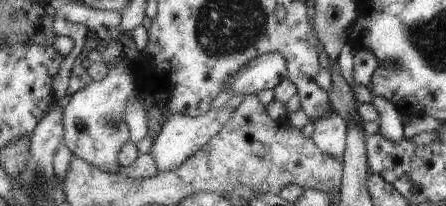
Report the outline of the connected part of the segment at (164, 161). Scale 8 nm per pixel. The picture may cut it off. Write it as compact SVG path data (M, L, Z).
M226 103L209 110L198 117L188 117L173 113L161 126L159 134L152 139L149 156L159 172L170 171L183 164L183 161L197 152L230 119L231 110Z

